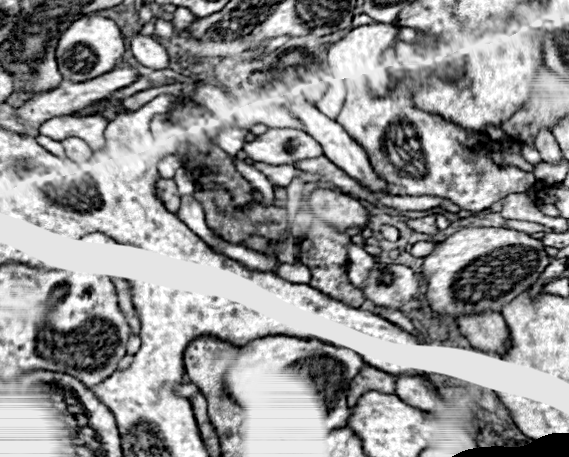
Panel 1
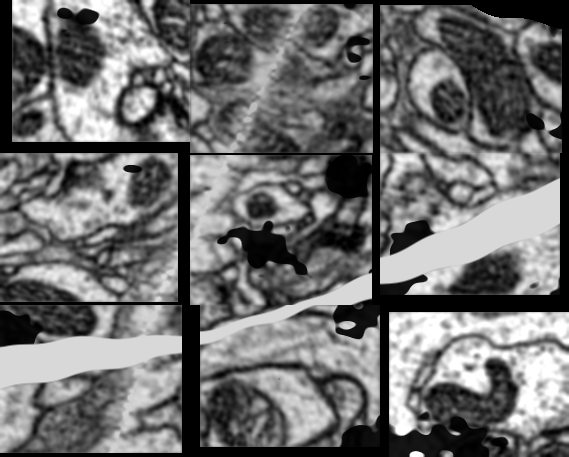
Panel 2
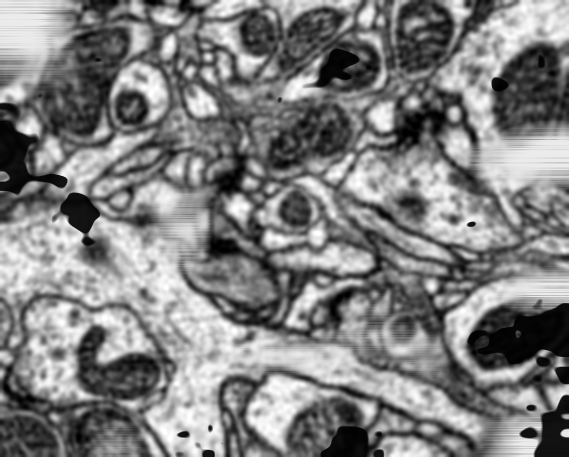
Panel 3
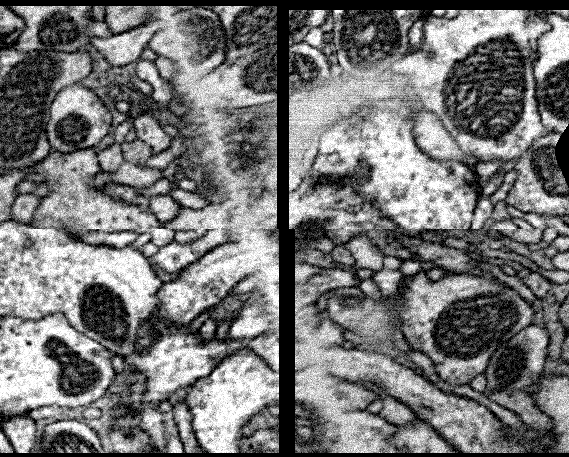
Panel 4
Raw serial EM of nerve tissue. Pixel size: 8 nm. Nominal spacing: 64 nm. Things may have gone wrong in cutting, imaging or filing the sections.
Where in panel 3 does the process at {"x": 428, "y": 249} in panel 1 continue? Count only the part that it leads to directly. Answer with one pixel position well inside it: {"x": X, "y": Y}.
{"x": 442, "y": 302}

